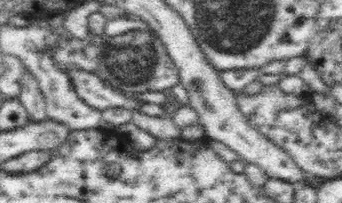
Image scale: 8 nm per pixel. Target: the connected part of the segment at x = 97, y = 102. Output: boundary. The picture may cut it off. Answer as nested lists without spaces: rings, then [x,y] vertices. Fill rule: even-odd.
[[[71,68],[66,71],[69,75],[75,93],[84,100],[84,102],[97,111],[103,111],[107,108],[125,108],[128,110],[137,109],[143,102],[135,99],[135,97],[127,96],[131,93],[125,93],[117,88],[112,88],[107,81],[102,79],[97,73],[83,71]]]

